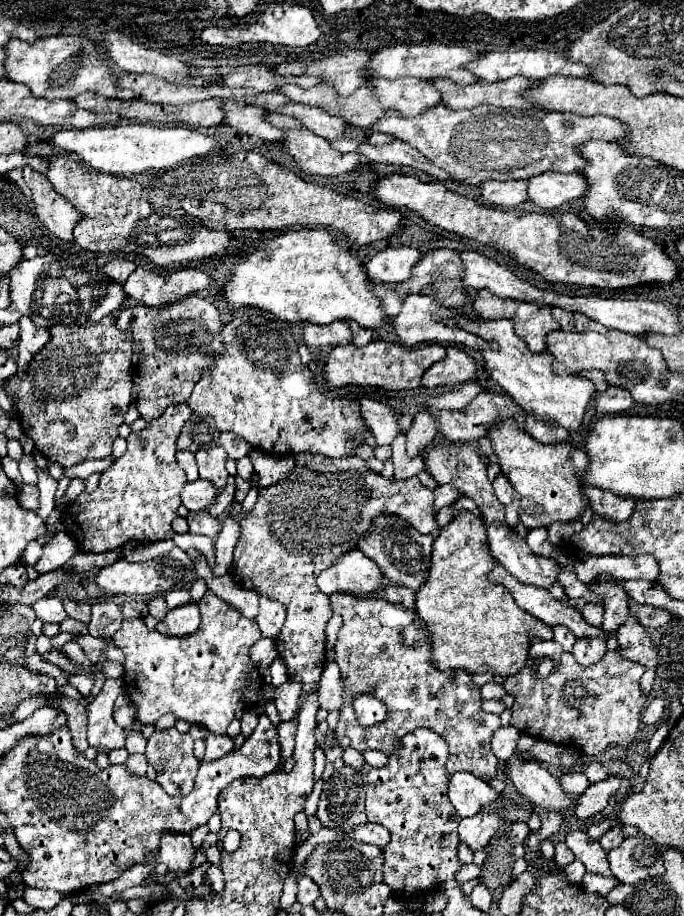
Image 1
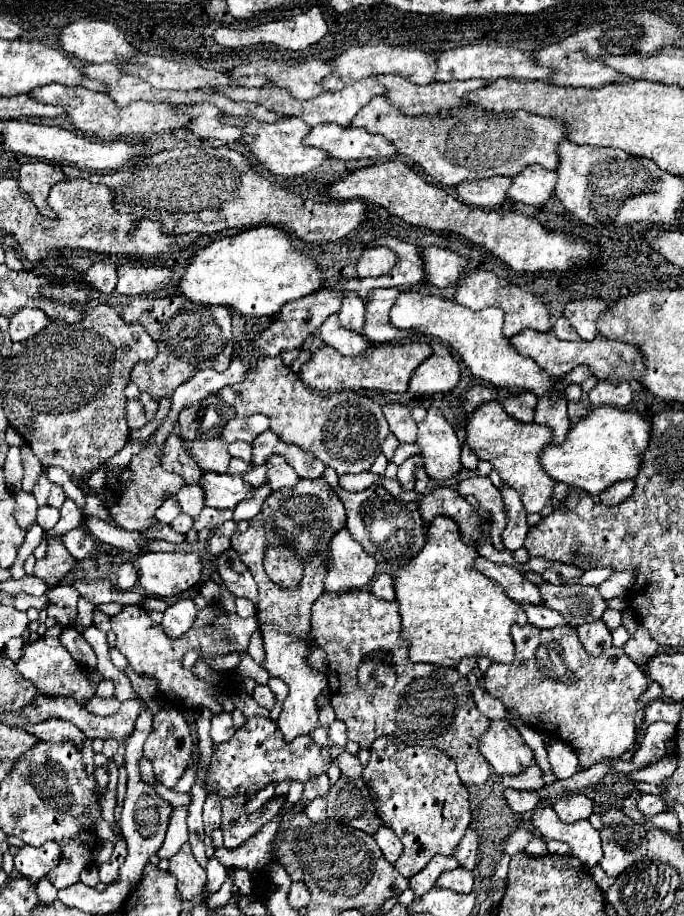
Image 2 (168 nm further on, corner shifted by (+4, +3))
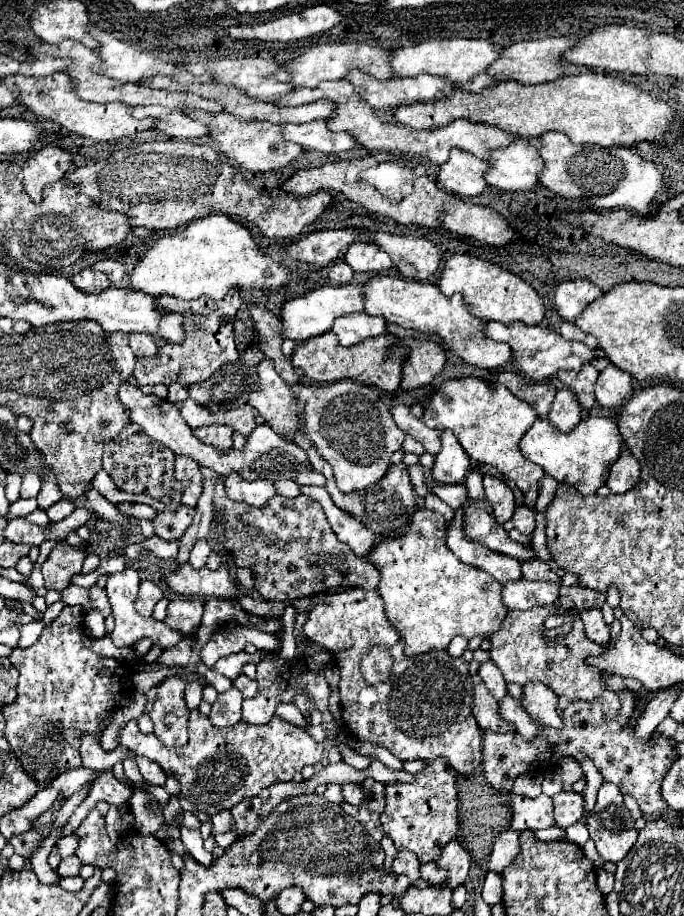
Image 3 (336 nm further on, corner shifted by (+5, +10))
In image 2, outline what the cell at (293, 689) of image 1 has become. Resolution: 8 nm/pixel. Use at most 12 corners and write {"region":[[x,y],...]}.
{"region":[[257,685],[253,691],[261,707],[273,709],[275,693],[267,685]]}

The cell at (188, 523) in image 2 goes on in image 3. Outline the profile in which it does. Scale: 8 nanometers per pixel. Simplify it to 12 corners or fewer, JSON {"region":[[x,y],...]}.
{"region":[[194,508],[156,512],[154,534],[180,540],[194,518]]}

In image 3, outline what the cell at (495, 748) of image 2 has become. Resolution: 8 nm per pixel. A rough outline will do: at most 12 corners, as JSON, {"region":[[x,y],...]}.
{"region":[[474,678],[474,718],[480,730],[516,732],[498,714],[498,700]]}

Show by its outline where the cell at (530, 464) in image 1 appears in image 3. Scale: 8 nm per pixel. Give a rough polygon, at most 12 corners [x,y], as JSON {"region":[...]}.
{"region":[[448,378],[424,404],[428,428],[522,492],[542,480],[518,442],[534,408],[502,384]]}

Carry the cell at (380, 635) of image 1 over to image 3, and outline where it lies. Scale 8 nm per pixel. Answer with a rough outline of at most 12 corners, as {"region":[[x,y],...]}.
{"region":[[376,590],[304,632],[340,668],[342,722],[400,760],[482,764],[468,662],[406,658]]}

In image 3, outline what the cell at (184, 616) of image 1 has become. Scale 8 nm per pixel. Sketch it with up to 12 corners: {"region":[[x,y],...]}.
{"region":[[176,598],[164,622],[188,636],[198,630],[202,600]]}

